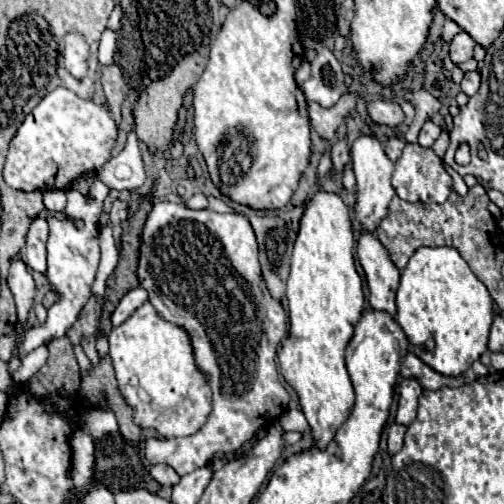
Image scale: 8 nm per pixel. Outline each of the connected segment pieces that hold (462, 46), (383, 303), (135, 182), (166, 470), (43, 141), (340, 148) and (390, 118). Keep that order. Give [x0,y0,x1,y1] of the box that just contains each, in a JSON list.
[[451,32,473,64],[357,232,401,316],[97,132,145,190],[151,464,181,486],[3,88,117,192],[331,140,351,172],[367,100,403,126]]

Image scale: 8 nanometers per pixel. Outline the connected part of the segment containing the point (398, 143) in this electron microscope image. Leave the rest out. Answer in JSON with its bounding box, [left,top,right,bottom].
[385,138,407,162]

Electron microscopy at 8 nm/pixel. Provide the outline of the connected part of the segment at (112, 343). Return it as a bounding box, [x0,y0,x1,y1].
[107,302,211,438]

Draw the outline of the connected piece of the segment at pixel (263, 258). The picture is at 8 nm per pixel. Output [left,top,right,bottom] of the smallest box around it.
[249,206,303,302]

